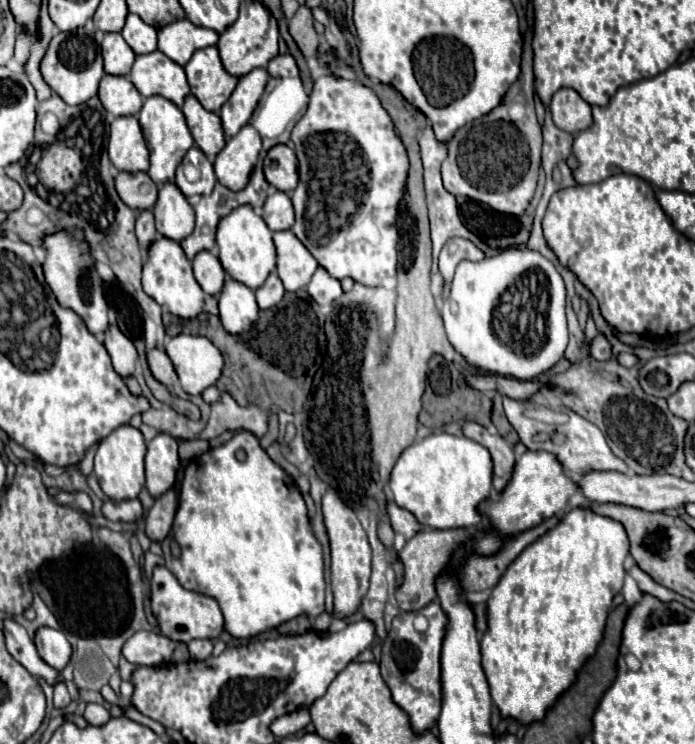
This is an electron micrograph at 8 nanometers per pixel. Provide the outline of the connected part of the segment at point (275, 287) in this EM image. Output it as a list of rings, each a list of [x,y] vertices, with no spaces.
[[[272,272],[268,276],[268,280],[264,282],[264,286],[256,290],[256,300],[258,300],[260,310],[268,310],[268,308],[276,306],[282,300],[282,296],[284,296],[284,286],[276,272]]]

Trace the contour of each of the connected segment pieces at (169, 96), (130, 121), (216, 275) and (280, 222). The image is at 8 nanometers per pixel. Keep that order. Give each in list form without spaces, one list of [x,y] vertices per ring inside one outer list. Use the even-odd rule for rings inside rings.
[[[150,52],[150,54],[142,54],[142,56],[136,56],[136,62],[132,66],[132,72],[130,72],[130,80],[132,84],[136,86],[136,90],[142,94],[142,96],[164,96],[166,100],[174,102],[176,106],[182,106],[184,104],[184,98],[190,94],[190,86],[186,82],[186,76],[184,76],[184,68],[178,66],[176,62],[168,60],[168,56],[164,56],[162,52]]]
[[[120,116],[112,122],[108,156],[114,168],[120,172],[148,170],[148,146],[136,116]]]
[[[200,252],[192,260],[192,266],[200,288],[210,296],[218,296],[224,286],[224,270],[220,260],[212,252]]]
[[[280,190],[270,194],[264,204],[262,218],[268,224],[268,228],[274,232],[276,230],[290,230],[294,224],[294,208],[292,208],[290,196]]]

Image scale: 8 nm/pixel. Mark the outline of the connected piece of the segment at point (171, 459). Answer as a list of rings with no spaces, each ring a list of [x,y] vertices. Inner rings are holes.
[[[160,432],[148,442],[146,452],[146,488],[154,498],[162,496],[174,486],[176,468],[180,468],[178,442],[170,434]]]

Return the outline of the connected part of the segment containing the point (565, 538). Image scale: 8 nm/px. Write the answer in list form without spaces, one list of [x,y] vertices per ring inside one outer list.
[[[572,508],[560,522],[526,546],[522,554],[506,568],[500,582],[488,598],[488,628],[480,640],[482,668],[486,672],[490,694],[502,716],[512,716],[522,724],[544,718],[552,700],[576,680],[576,672],[596,652],[602,640],[608,608],[624,582],[624,558],[628,554],[628,536],[618,520],[598,516],[588,508]]]

